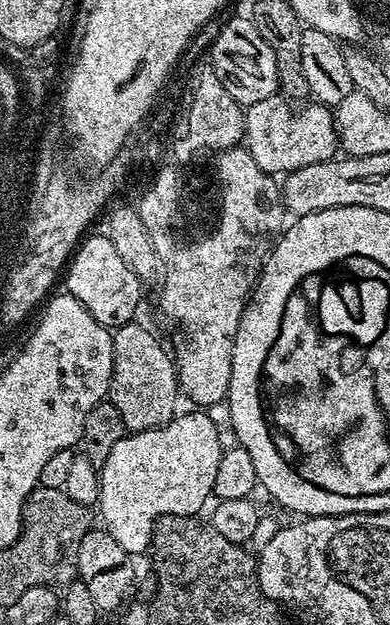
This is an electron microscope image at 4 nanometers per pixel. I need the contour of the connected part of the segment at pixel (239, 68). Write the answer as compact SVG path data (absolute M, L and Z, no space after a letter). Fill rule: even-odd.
M250 17L231 18L220 28L219 35L211 46L209 66L221 84L225 84L225 92L229 92L229 96L233 96L233 100L237 100L244 108L257 104L257 100L279 94L277 56L273 56L273 48L265 44L261 32L257 32Z

